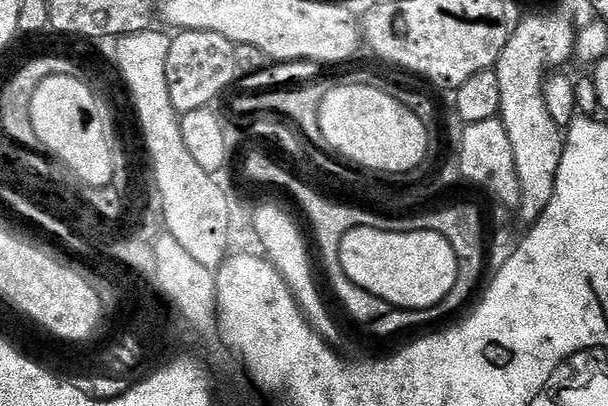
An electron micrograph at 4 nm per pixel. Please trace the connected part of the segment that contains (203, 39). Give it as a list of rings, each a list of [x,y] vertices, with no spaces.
[[[182,30],[171,39],[168,62],[166,63],[168,98],[172,98],[172,106],[179,114],[211,107],[215,103],[213,100],[221,92],[228,91],[233,80],[237,81],[239,79],[236,70],[236,50],[234,45],[231,40],[224,38],[224,34],[216,34],[208,30],[192,30],[191,32]]]

